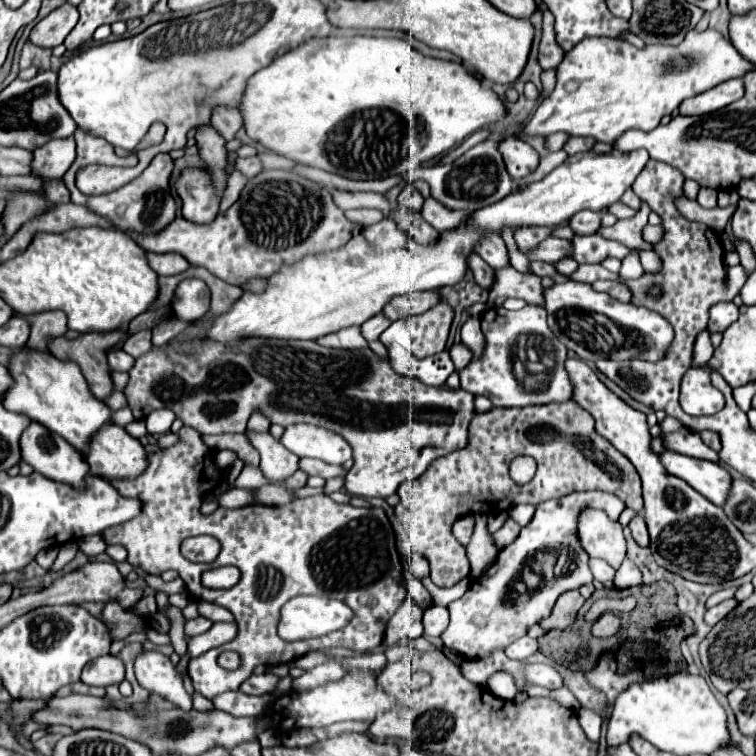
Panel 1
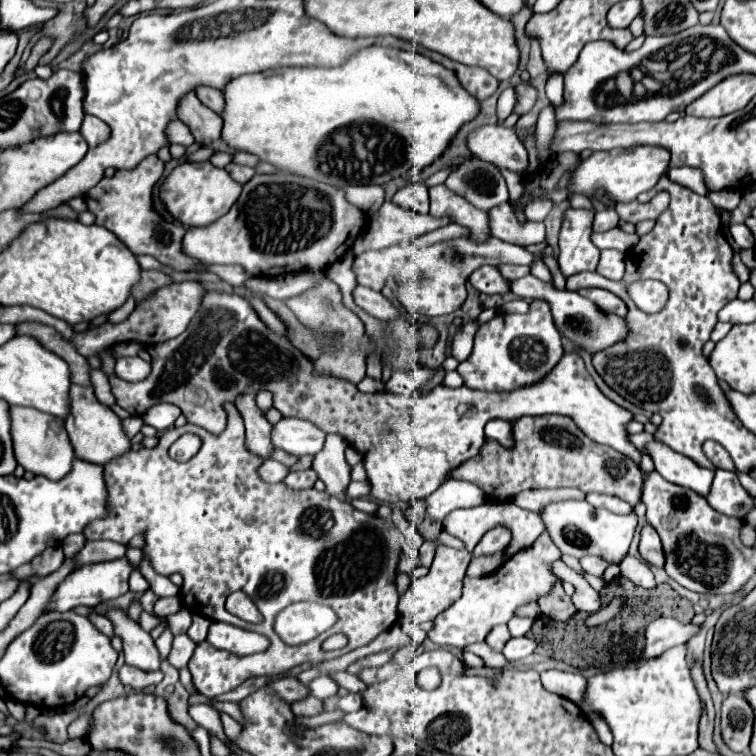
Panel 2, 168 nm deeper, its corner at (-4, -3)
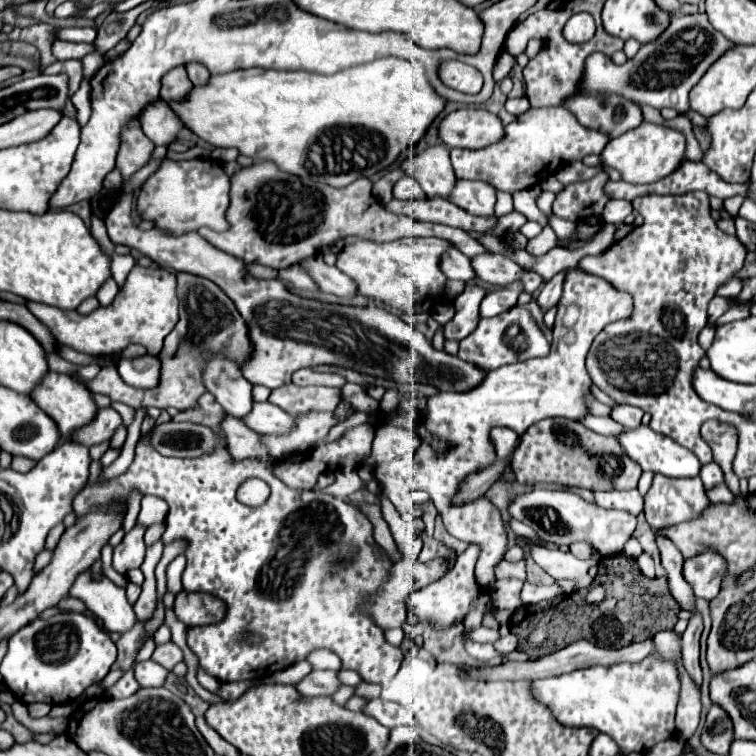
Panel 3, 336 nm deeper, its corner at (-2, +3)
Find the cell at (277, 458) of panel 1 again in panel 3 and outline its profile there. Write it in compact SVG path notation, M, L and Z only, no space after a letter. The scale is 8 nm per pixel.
M210 358L210 366L206 366L206 374L204 374L204 382L210 394L214 394L214 398L222 404L222 408L232 414L234 418L242 420L246 414L250 414L252 410L252 384L242 376L242 372L238 370L238 366L234 366L234 362L226 362L226 358Z

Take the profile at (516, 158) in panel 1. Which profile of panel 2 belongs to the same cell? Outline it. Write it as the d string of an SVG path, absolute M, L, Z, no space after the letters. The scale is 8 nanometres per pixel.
M502 124L480 126L466 138L466 146L474 158L510 168L518 174L528 168L528 152L514 128Z

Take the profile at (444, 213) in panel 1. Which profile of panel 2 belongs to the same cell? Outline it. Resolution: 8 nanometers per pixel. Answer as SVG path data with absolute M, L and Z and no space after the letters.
M446 184L432 186L428 192L430 192L430 216L454 218L456 224L470 228L472 240L484 242L490 238L488 212L474 208L472 204L468 204L468 200L464 200L464 196L456 196L452 190L448 190Z

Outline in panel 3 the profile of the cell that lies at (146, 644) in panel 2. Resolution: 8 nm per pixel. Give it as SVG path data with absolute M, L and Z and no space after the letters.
M84 572L70 588L70 594L80 598L88 610L100 616L110 632L126 634L136 624L136 614L132 610L132 604L126 600L126 592L108 578L94 582L94 578L90 578L90 572Z

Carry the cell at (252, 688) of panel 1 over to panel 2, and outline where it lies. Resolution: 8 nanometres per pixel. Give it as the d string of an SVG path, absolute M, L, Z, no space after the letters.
M282 678L274 684L270 684L270 688L284 700L288 702L298 702L298 700L304 700L310 696L310 690L306 684L300 684L298 678Z

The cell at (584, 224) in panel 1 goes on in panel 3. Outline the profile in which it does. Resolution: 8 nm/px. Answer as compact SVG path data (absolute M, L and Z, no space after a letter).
M610 200L604 206L602 212L602 220L604 224L616 224L616 222L624 222L624 218L632 212L632 204L628 200Z

